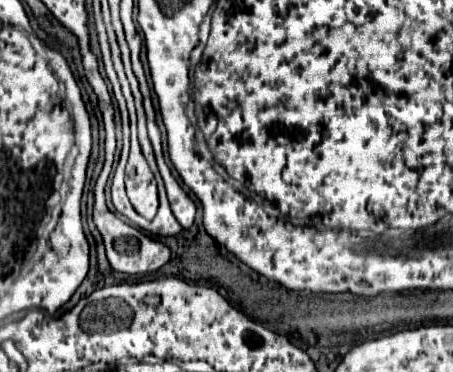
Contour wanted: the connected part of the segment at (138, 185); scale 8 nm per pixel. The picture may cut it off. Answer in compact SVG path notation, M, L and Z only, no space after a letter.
M134 110L130 114L130 128L132 128L132 148L126 166L126 192L134 210L144 218L152 220L158 210L158 188L156 188L154 174L140 150Z

